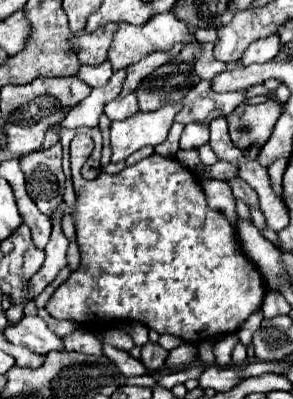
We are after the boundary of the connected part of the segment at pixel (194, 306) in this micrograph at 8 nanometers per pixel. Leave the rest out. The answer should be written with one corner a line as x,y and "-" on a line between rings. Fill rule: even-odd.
77,134
71,141
71,176
73,186
75,186
75,194
77,194
77,204
75,204
75,232
77,232
77,244
81,250
81,268
77,272
71,272
71,276
55,290
55,294
51,296
51,300
47,302
45,310
57,318
57,320
71,320
77,322
79,326
83,326
83,320
87,322
87,328
95,330
99,326
113,326
113,324
121,324
121,322
143,322
147,324
147,328
153,328
159,334
173,334
183,338
185,342
201,342
205,340
205,336
215,338
221,334
233,334
239,330
239,326
255,312
261,310
265,292
261,292
261,276
257,272
257,268
245,258
241,244
237,242
235,236
235,228
227,222
227,218
221,212
215,212
209,208
207,200
205,200
205,192
201,188
199,178
185,168
181,162
177,162
175,158
163,158
159,154
153,154
141,162
137,162
135,166
127,166
125,170
121,170
121,174
99,174
95,180
83,180
81,174
82,166
85,160
93,152
94,145
92,139
87,134

